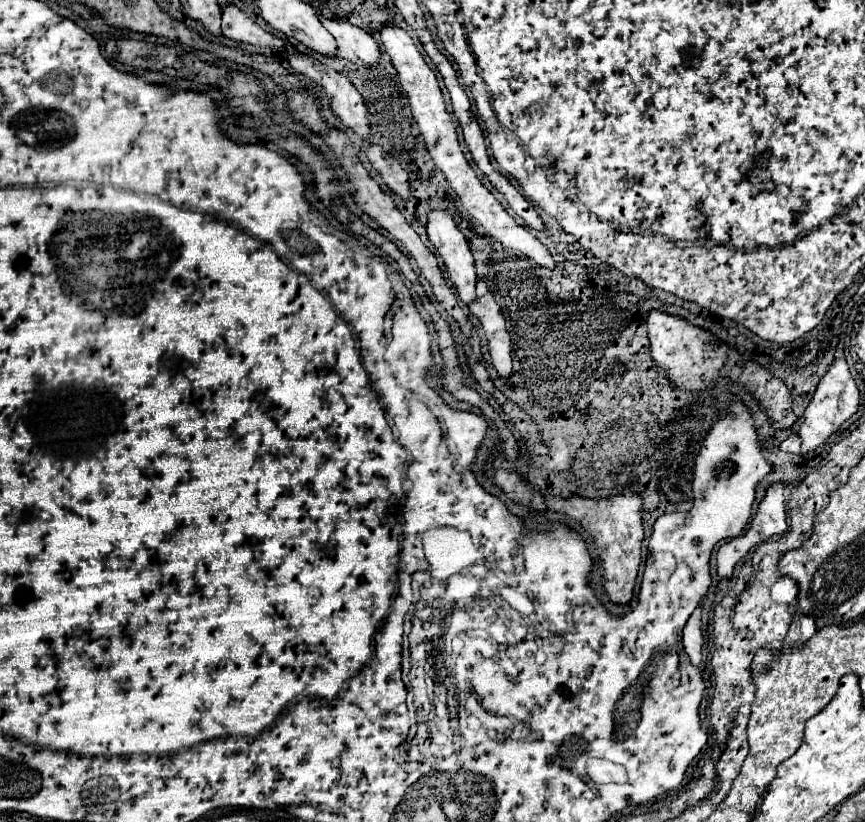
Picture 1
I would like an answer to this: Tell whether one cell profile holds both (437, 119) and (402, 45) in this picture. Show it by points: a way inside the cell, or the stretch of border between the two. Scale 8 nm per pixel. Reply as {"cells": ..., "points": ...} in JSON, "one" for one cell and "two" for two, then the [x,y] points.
{"cells":"one","points":[[423,82]]}

